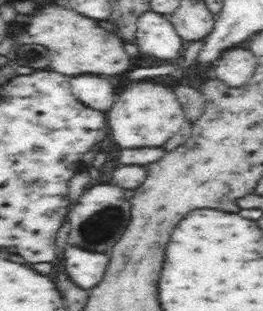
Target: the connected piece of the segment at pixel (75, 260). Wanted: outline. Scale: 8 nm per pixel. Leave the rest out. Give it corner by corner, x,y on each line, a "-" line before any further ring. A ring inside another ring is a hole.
65,247
64,270
70,280
80,288
94,288
106,274
108,256
84,252
80,248

